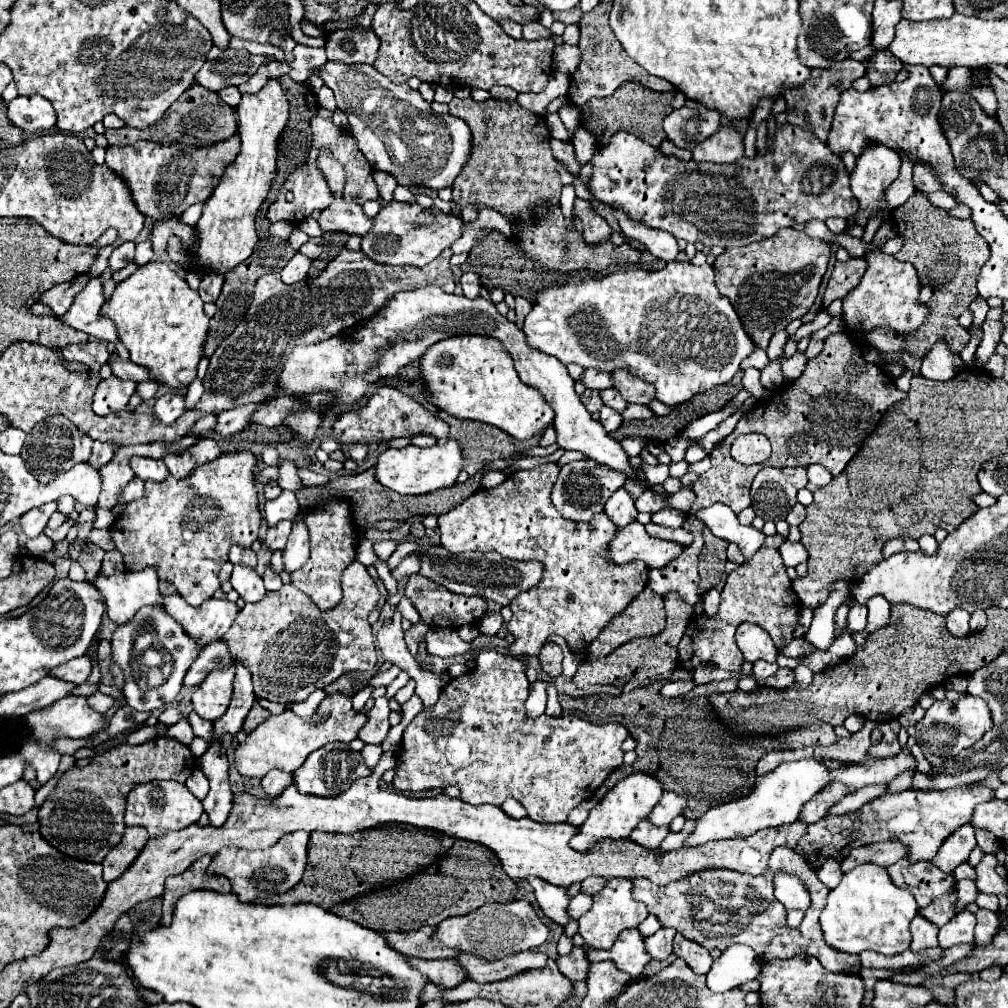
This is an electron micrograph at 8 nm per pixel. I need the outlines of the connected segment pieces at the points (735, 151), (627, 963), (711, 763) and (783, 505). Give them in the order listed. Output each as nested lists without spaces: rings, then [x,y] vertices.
[[[721,126],[713,136],[703,140],[703,144],[699,144],[693,150],[693,160],[729,164],[743,156],[743,152],[745,144],[741,132],[735,130],[733,126]]]
[[[637,928],[623,930],[611,950],[589,950],[587,958],[591,962],[613,960],[619,970],[631,974],[633,978],[639,978],[645,964],[651,960],[651,956],[647,956],[645,936]]]
[[[655,682],[651,686],[637,686],[631,688],[631,692],[623,692],[619,696],[585,696],[585,698],[573,698],[559,694],[559,702],[565,712],[575,712],[575,714],[585,714],[587,720],[591,722],[609,722],[615,718],[615,722],[627,726],[637,740],[637,762],[633,764],[635,768],[625,770],[629,772],[649,772],[655,778],[659,778],[665,784],[665,790],[677,792],[689,800],[689,808],[685,808],[683,816],[685,818],[699,818],[703,812],[707,812],[711,806],[717,806],[721,802],[733,800],[737,794],[745,794],[755,780],[755,766],[759,758],[771,750],[781,750],[783,742],[779,736],[763,736],[763,738],[747,738],[741,740],[737,736],[731,736],[731,732],[717,720],[713,708],[709,706],[705,696],[693,698],[693,700],[677,700],[677,698],[663,698],[659,696],[659,690],[663,682]]]
[[[765,466],[751,486],[751,508],[763,520],[783,520],[797,502],[797,490],[807,486],[807,468]]]

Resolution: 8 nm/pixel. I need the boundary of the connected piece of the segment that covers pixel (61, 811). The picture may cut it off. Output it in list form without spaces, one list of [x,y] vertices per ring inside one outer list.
[[[159,736],[141,746],[121,744],[99,760],[93,760],[89,766],[73,766],[61,776],[55,790],[39,808],[41,836],[67,856],[101,862],[107,852],[121,842],[125,830],[125,798],[131,788],[149,780],[175,780],[183,784],[193,768],[195,758],[189,746],[181,746],[179,740]]]

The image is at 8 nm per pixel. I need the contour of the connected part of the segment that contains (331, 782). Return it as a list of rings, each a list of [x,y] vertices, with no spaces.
[[[331,742],[307,756],[307,760],[293,772],[293,782],[301,794],[335,796],[335,794],[341,794],[343,790],[347,790],[357,778],[369,776],[369,774],[371,774],[371,770],[365,766],[361,752],[351,750],[349,744]]]

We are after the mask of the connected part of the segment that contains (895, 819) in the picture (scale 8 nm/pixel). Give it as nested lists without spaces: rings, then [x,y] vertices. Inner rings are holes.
[[[967,784],[953,790],[905,790],[899,794],[883,794],[855,812],[843,816],[827,816],[827,820],[811,824],[805,838],[799,842],[797,852],[807,858],[811,868],[819,868],[827,856],[843,860],[851,848],[885,840],[901,840],[909,846],[911,860],[931,860],[943,840],[971,820],[975,806],[989,802],[991,798],[995,798],[993,790],[981,784]]]

